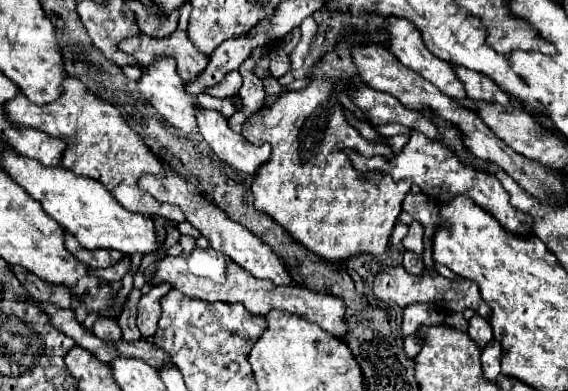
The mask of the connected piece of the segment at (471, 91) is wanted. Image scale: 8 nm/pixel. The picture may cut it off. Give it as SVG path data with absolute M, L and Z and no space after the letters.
M450 62L450 66L452 66L454 74L458 76L458 80L464 84L468 98L498 102L498 104L504 104L504 106L510 104L508 94L504 90L500 90L498 84L492 82L492 78L488 78L484 74L478 74L476 70L468 70L468 68L460 66L460 64Z

